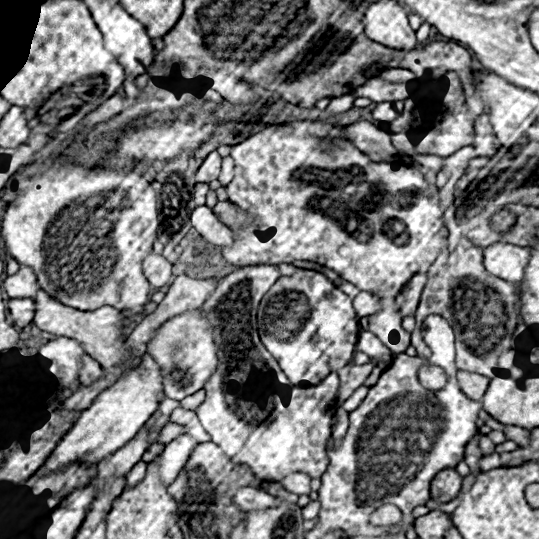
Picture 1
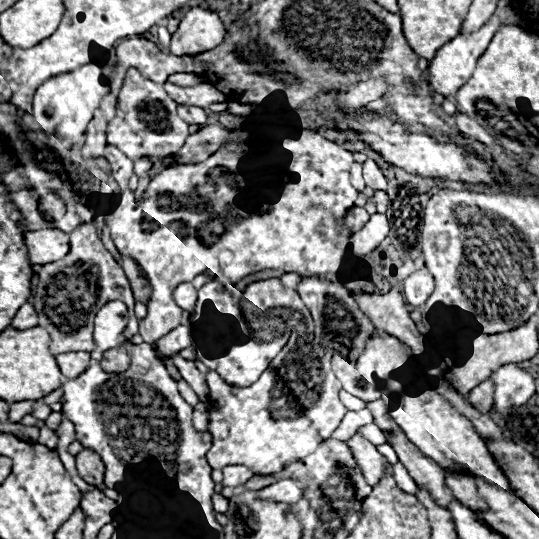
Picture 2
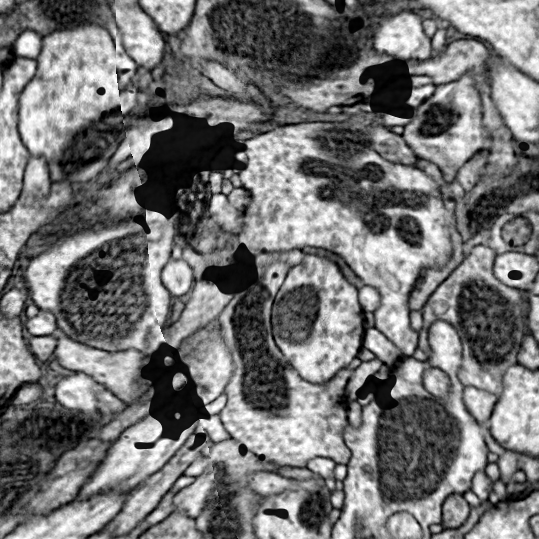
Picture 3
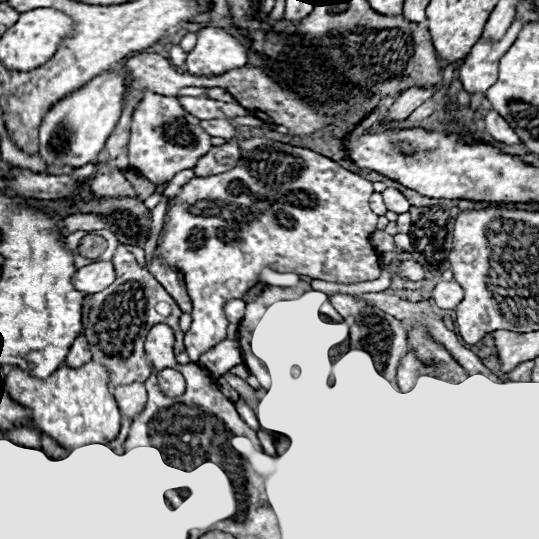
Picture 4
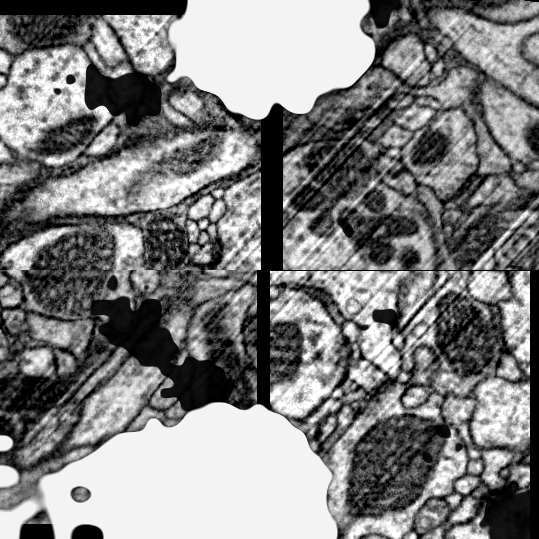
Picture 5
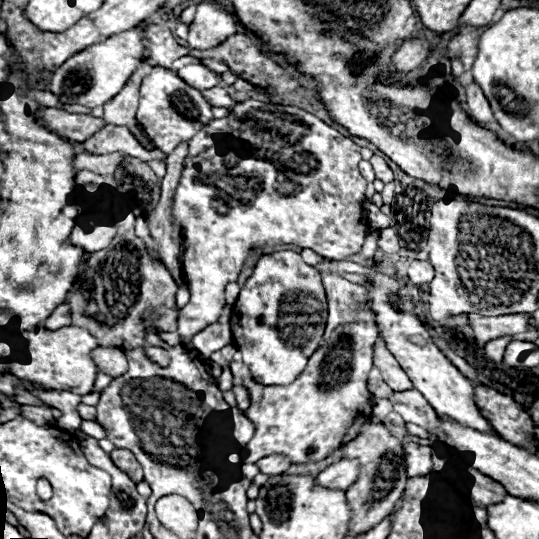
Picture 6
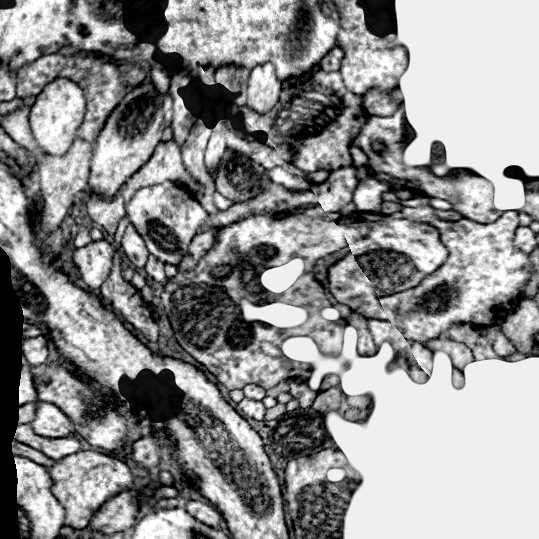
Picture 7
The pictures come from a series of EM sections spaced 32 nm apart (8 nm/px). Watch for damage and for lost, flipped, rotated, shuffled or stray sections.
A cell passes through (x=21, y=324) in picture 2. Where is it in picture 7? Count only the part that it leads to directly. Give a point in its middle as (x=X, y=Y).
(x=331, y=62)

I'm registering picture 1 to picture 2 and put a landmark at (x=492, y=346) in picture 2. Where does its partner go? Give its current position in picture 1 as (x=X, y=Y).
(x=81, y=321)

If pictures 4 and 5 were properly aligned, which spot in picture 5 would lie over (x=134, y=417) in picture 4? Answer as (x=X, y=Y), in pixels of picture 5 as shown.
(x=456, y=426)

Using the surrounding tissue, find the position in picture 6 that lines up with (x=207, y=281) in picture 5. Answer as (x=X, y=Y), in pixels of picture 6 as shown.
(x=364, y=267)

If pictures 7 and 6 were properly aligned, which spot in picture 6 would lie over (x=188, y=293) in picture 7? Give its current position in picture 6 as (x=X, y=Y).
(x=247, y=126)

